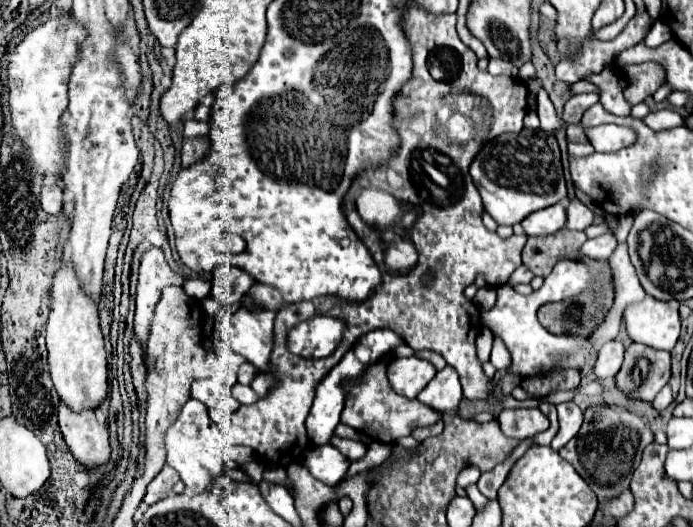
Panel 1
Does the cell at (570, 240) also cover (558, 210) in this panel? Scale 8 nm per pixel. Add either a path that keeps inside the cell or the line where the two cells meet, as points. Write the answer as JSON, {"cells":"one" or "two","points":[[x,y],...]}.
{"cells":"two","points":[[528,236],[547,236],[556,233],[557,231],[559,231],[559,229],[562,229],[566,226]]}

